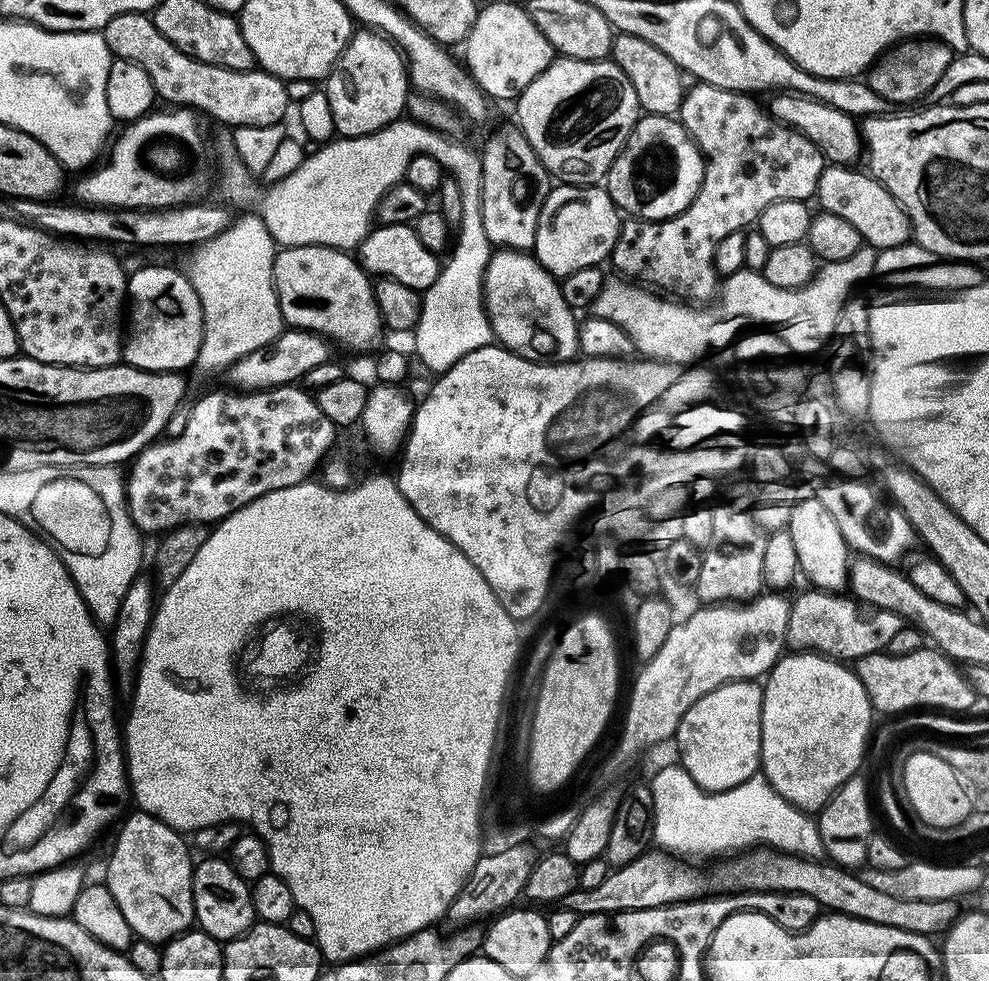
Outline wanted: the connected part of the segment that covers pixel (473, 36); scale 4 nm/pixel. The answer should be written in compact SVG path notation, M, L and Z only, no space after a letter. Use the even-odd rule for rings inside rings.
M488 4L479 9L476 20L468 32L468 39L463 41L464 48L463 63L466 71L473 77L476 87L479 88L486 97L493 100L515 101L519 93L524 91L524 87L538 74L545 72L552 65L554 59L554 49L550 41L534 26L534 22L528 17L527 11L516 4Z

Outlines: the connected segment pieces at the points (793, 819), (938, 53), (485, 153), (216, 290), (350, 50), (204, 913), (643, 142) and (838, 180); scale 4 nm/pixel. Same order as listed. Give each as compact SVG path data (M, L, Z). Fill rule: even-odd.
M675 767L662 769L650 783L652 840L660 843L657 845L663 851L684 858L720 858L757 846L809 858L824 852L819 823L786 798L775 795L763 779L753 778L746 786L740 784L725 792L705 792L683 767Z
M904 38L892 45L877 59L876 63L868 69L866 73L866 83L870 86L870 90L874 90L874 94L878 94L889 105L892 104L908 104L904 106L912 106L915 100L924 100L928 91L934 86L934 82L938 82L938 78L942 78L942 74L946 71L946 66L950 66L953 58L953 51L942 40L935 38Z
M519 127L500 128L497 132L492 132L485 142L484 148L480 152L480 161L482 162L482 226L486 231L488 243L507 249L516 249L518 251L527 251L535 245L536 227L540 211L544 205L550 191L550 173L544 167L541 153L535 152L530 146L530 142Z
M252 213L241 220L233 219L225 232L219 232L205 244L197 244L191 249L186 275L192 289L200 299L200 309L204 315L204 340L200 343L199 367L220 368L231 366L252 352L263 351L273 345L285 329L281 306L277 300L276 285L273 282L273 262L277 254L276 243L264 220Z
M375 30L353 31L352 39L336 61L336 67L326 77L327 84L332 127L344 138L365 136L393 124L401 119L410 97L405 57L393 41Z
M204 858L192 869L192 901L196 911L194 920L199 931L211 934L216 940L227 942L248 931L256 920L249 881L242 879L224 858Z
M641 115L618 158L610 166L606 187L621 213L632 218L666 220L676 216L692 200L704 176L704 155L679 119Z
M828 166L818 178L815 199L820 200L820 208L830 214L838 214L838 218L846 218L854 230L858 230L861 241L865 245L876 250L886 248L899 248L907 245L910 240L910 225L908 215L902 210L902 206L892 195L880 185L880 181L872 177L867 171L855 172L857 169L852 166Z

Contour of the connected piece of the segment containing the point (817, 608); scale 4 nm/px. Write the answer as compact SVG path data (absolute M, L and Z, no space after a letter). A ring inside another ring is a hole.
M809 587L792 600L790 622L786 626L789 649L797 652L818 652L841 662L855 662L863 656L887 649L890 638L902 627L902 617L897 612L869 611L869 616L855 599L844 594L826 592L823 588Z

